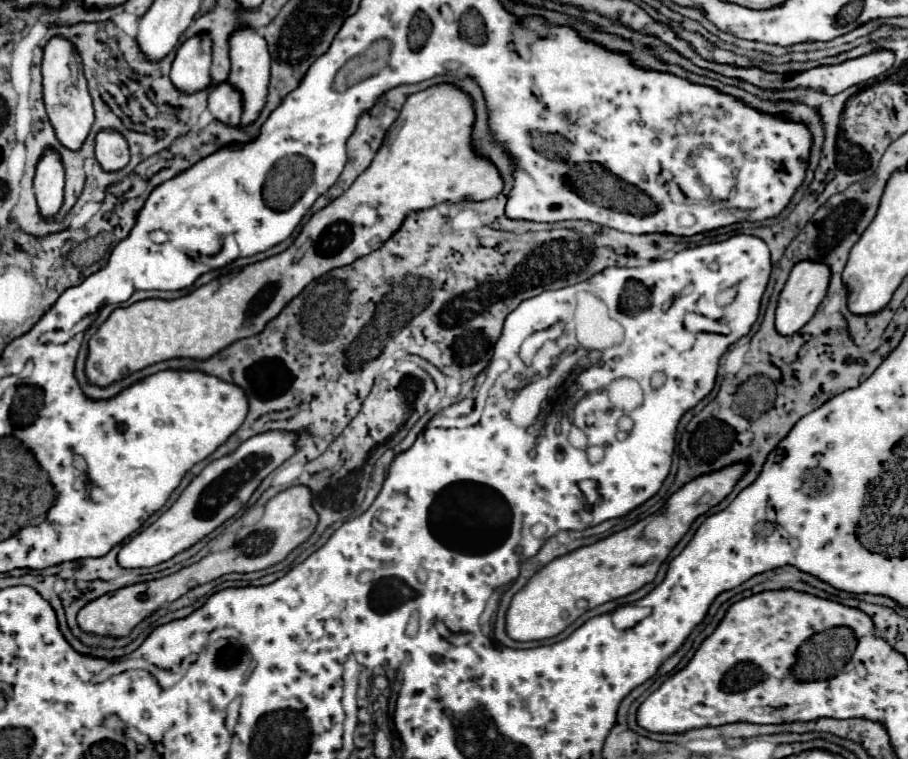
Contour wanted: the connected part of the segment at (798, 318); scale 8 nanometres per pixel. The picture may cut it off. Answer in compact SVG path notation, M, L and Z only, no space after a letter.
M799 262L791 270L789 280L785 282L785 288L779 294L779 302L775 310L775 328L781 336L795 334L799 328L803 328L813 318L817 306L827 294L829 278L831 278L831 270L827 270L827 266L819 266L817 262Z

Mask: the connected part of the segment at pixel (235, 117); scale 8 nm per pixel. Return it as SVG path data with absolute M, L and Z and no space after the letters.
M221 82L215 90L209 92L209 112L215 120L227 126L239 126L239 94L235 94L235 90L227 86L227 82Z

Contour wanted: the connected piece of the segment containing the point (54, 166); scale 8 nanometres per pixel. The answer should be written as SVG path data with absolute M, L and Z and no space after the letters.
M43 154L37 164L35 198L45 220L51 220L63 206L63 164L55 154Z

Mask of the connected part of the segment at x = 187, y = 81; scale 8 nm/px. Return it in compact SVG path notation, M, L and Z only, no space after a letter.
M193 36L181 44L171 68L171 82L183 94L195 94L213 88L211 68L211 40L207 36Z

